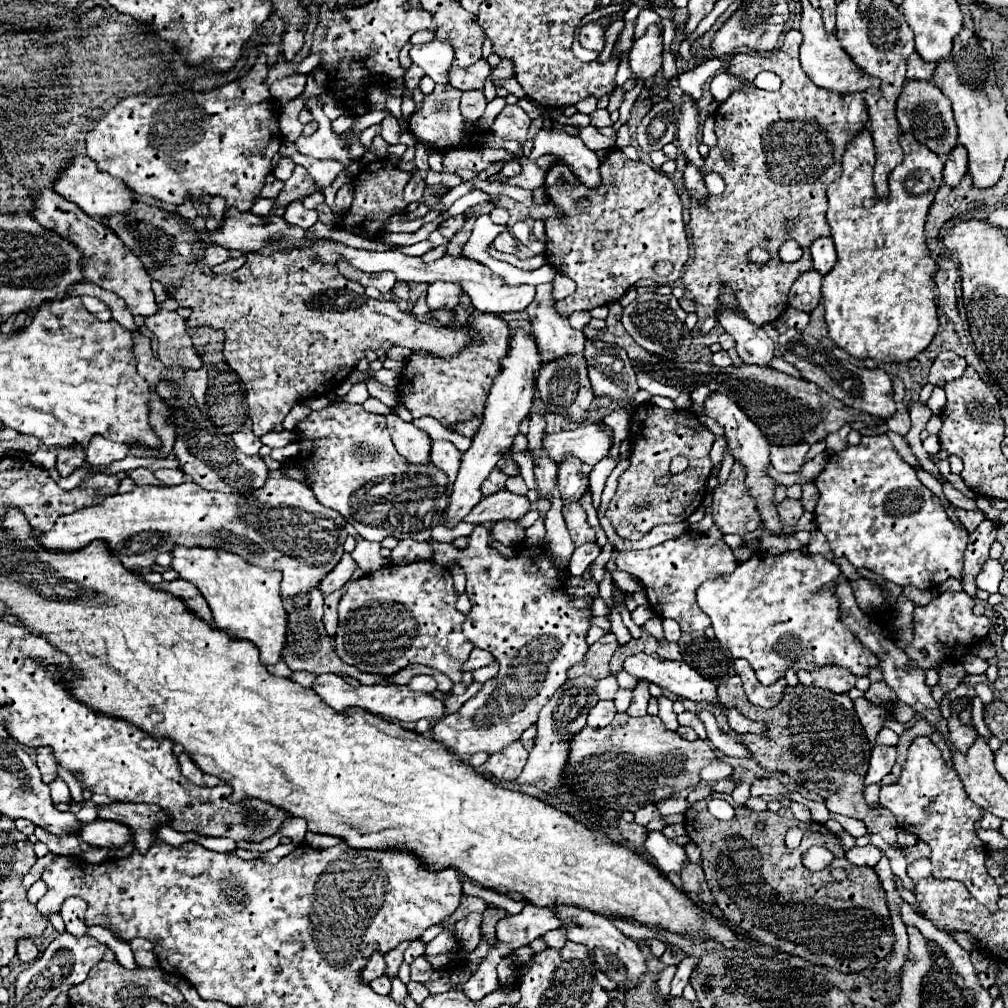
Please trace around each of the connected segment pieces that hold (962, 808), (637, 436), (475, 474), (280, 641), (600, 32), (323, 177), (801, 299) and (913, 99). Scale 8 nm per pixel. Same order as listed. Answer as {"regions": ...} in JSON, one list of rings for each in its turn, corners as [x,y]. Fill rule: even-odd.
{"regions":[[[[918,737],[912,741],[900,781],[880,789],[880,803],[896,815],[902,829],[914,833],[932,847],[930,861],[934,867],[934,877],[956,879],[968,885],[968,891],[982,905],[994,913],[998,911],[998,885],[986,873],[986,847],[976,835],[976,821],[980,819],[982,809],[966,797],[958,773],[944,763],[938,747],[928,737]]],[[[640,405],[632,413],[632,427],[630,427],[630,445],[632,465],[620,475],[618,491],[608,505],[608,519],[612,521],[616,533],[624,539],[642,539],[650,533],[656,525],[662,523],[678,523],[686,521],[704,501],[706,495],[706,481],[712,469],[710,449],[714,443],[712,431],[708,431],[698,415],[690,409],[674,409],[664,411],[656,405]],[[676,455],[686,455],[690,467],[680,475],[670,475],[670,461]],[[670,475],[666,485],[656,485],[658,477]],[[650,501],[650,509],[638,509],[640,503]]],[[[518,329],[514,337],[510,339],[508,353],[500,361],[500,375],[494,377],[494,385],[486,399],[482,425],[472,439],[474,441],[472,447],[462,455],[462,467],[456,477],[456,485],[450,497],[450,507],[444,513],[446,527],[454,527],[456,523],[460,523],[470,513],[470,509],[482,499],[480,487],[484,479],[498,465],[502,455],[512,447],[514,437],[518,435],[520,423],[524,421],[524,417],[530,415],[530,407],[534,401],[534,383],[536,383],[536,373],[540,371],[540,365],[542,365],[540,351],[532,333],[528,329]]],[[[176,545],[170,555],[172,569],[180,575],[180,579],[196,585],[208,601],[214,615],[214,625],[218,629],[226,631],[230,639],[246,639],[254,643],[264,665],[274,665],[280,661],[288,623],[280,597],[280,571],[260,569],[256,565],[250,565],[240,555],[222,549]]],[[[598,19],[594,23],[588,23],[580,29],[578,41],[584,49],[592,49],[592,51],[602,51],[604,49],[604,29],[602,29],[600,21],[602,19]]],[[[288,143],[282,145],[280,155],[286,155],[286,157],[294,159],[296,163],[304,165],[308,169],[308,173],[314,177],[318,189],[324,189],[326,185],[330,185],[336,179],[336,175],[344,169],[344,165],[338,163],[338,161],[334,161],[334,159],[314,159],[314,157],[306,157],[306,155],[298,153],[294,149],[294,145],[288,145]]],[[[814,269],[802,273],[800,279],[790,289],[790,305],[798,311],[812,313],[822,299],[820,287],[822,287],[822,275],[818,275]]],[[[908,79],[902,87],[898,101],[896,101],[896,117],[898,117],[902,131],[912,131],[912,135],[920,143],[928,145],[942,159],[950,153],[950,149],[958,141],[958,129],[954,123],[950,99],[932,81],[910,81]]]]}

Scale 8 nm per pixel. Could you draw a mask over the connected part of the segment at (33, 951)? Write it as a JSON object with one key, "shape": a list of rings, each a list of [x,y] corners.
{"shape":[[[20,939],[16,945],[16,955],[22,963],[32,963],[38,957],[38,947],[32,939]]]}

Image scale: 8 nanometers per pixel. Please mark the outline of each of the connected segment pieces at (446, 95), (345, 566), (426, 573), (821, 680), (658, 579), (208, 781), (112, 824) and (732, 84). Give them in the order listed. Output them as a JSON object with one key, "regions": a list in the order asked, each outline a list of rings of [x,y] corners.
{"regions":[[[[436,85],[434,93],[432,95],[426,95],[424,97],[424,107],[420,111],[416,111],[410,121],[408,121],[408,131],[422,139],[426,145],[432,145],[436,147],[438,151],[442,149],[456,149],[456,147],[472,147],[472,137],[480,135],[474,127],[468,127],[464,121],[462,121],[462,113],[458,109],[458,103],[460,103],[460,93],[458,89],[454,89],[452,85]]],[[[344,553],[342,561],[322,579],[322,585],[318,585],[318,589],[322,591],[322,595],[330,595],[330,593],[338,591],[352,577],[354,569],[356,569],[356,563],[352,561],[352,555]]],[[[416,561],[412,565],[386,565],[376,573],[364,575],[362,579],[346,585],[346,591],[338,605],[340,623],[334,637],[336,651],[340,653],[340,659],[344,663],[354,665],[366,673],[390,677],[410,663],[420,663],[438,669],[456,683],[462,679],[460,667],[474,649],[474,645],[462,633],[462,623],[466,617],[458,613],[456,599],[458,595],[452,587],[450,571],[434,561]]],[[[836,665],[812,673],[798,673],[798,679],[802,685],[822,687],[832,693],[848,693],[856,685],[856,677],[852,677],[848,669],[836,669]]],[[[682,533],[680,537],[664,541],[648,551],[616,553],[614,563],[620,571],[638,577],[644,583],[654,613],[658,617],[674,619],[684,633],[704,631],[710,627],[710,617],[696,603],[696,589],[708,579],[730,575],[738,565],[732,549],[722,539],[710,539],[706,535],[694,533]]],[[[180,753],[178,761],[180,761],[180,769],[182,769],[184,777],[186,777],[186,779],[190,779],[192,783],[196,783],[196,785],[206,785],[206,787],[214,787],[214,785],[218,785],[218,783],[220,783],[220,779],[218,779],[218,777],[214,777],[214,775],[208,775],[208,773],[204,773],[204,771],[200,771],[200,769],[196,767],[196,763],[190,759],[190,755],[188,755],[188,753]]],[[[96,819],[80,827],[80,839],[92,847],[122,847],[132,839],[132,833],[126,825],[116,821]]],[[[724,71],[718,73],[718,75],[714,75],[714,79],[710,83],[710,93],[714,95],[714,101],[716,103],[724,103],[728,99],[730,91],[736,89],[736,85],[738,85],[736,81],[738,81],[736,77],[732,77],[732,75],[724,73]]]]}

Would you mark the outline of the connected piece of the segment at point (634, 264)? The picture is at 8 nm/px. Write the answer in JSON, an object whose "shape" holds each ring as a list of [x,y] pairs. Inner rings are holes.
{"shape":[[[620,149],[610,151],[600,173],[600,189],[588,189],[578,179],[574,181],[570,169],[560,163],[552,165],[546,175],[544,187],[548,199],[564,213],[564,219],[546,221],[548,263],[578,285],[570,297],[556,303],[556,309],[562,315],[616,303],[640,279],[672,285],[680,279],[688,261],[688,235],[682,219],[682,203],[672,181],[650,165],[628,159]],[[586,197],[590,201],[588,211],[578,211],[576,203]],[[658,261],[672,261],[674,271],[668,277],[658,277],[654,273]]]}

